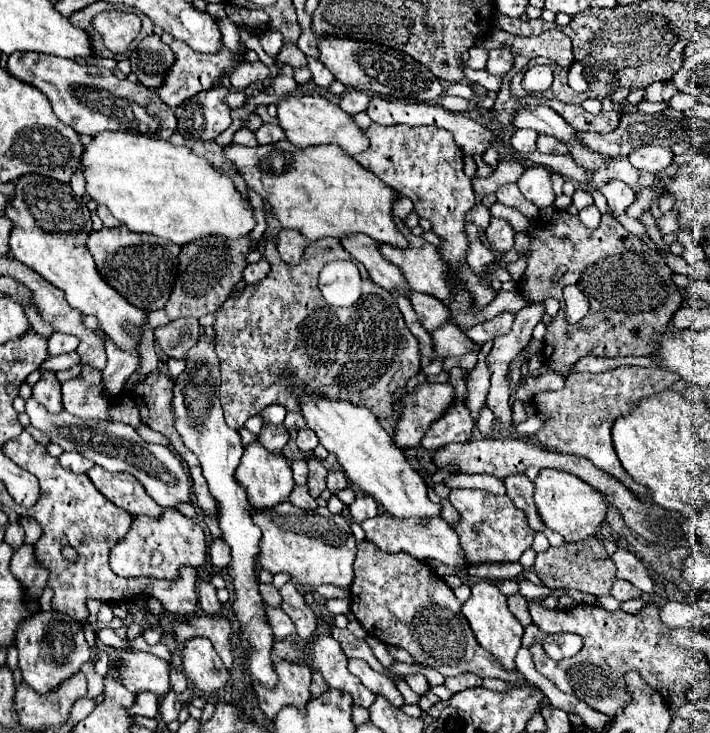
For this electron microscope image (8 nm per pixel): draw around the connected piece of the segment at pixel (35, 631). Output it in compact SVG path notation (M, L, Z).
M35 612L27 620L21 620L15 632L15 646L19 650L23 680L41 694L55 690L63 680L77 674L81 664L91 656L81 626L59 612Z

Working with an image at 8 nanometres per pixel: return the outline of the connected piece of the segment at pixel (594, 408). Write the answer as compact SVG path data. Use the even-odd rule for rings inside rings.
M621 366L609 372L601 374L577 374L571 372L565 376L565 386L555 392L539 392L533 396L533 404L537 414L545 418L543 428L535 434L537 440L561 454L575 454L589 458L593 466L599 466L599 470L607 472L609 476L617 478L621 484L625 484L633 494L639 498L647 498L645 486L637 484L623 468L617 458L613 440L611 440L611 428L619 416L625 416L635 410L635 406L657 392L663 392L679 378L671 372L665 372L661 368L637 368L637 366Z

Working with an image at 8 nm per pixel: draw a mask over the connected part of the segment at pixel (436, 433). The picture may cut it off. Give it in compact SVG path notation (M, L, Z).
M455 398L451 408L447 408L447 412L425 432L421 446L427 450L437 450L449 442L469 442L473 430L475 420L471 418L465 400Z

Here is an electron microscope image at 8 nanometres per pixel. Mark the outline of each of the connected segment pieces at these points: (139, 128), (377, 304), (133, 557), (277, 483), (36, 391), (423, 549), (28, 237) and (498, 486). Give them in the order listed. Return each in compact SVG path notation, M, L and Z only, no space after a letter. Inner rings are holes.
M15 52L9 56L7 64L15 78L39 88L51 100L57 118L79 134L95 136L103 130L127 130L169 140L177 128L173 110L153 90L143 88L139 82L119 80L107 68L83 66L69 58L37 52Z
M267 220L267 224L269 224L269 226L267 226L267 232L273 230L273 232L271 232L273 240L271 240L271 242L265 242L265 252L263 252L263 256L269 260L271 272L269 272L261 282L245 286L243 292L241 292L241 296L229 296L229 298L219 306L219 310L215 312L215 314L217 314L215 324L213 324L213 330L215 330L215 352L217 352L219 360L221 360L221 388L219 388L219 398L221 398L221 406L223 406L223 412L225 412L225 422L227 422L233 430L241 430L247 418L259 414L259 412L261 412L263 408L267 408L269 404L281 404L281 406L287 408L287 412L297 412L297 398L295 398L295 392L297 392L299 384L307 386L311 392L327 394L331 400L347 400L347 402L351 402L351 404L365 406L365 408L373 410L373 414L375 414L379 420L395 418L397 412L393 410L393 398L391 398L391 394L393 394L399 386L405 386L405 382L407 382L411 376L415 376L415 374L419 372L421 364L419 364L419 344L417 344L415 336L409 332L409 328L405 326L403 314L399 312L399 308L397 308L393 296L391 296L385 288L377 286L371 278L365 276L365 278L363 278L363 294L361 294L359 302L355 302L355 304L349 306L349 308L333 308L333 306L329 306L329 304L325 302L325 298L321 296L319 288L317 288L317 278L319 278L321 268L323 268L327 262L331 262L331 260L335 260L335 258L341 258L339 254L335 254L335 248L337 248L337 250L341 248L339 240L337 240L337 238L321 238L321 240L317 240L317 242L311 242L311 244L307 246L305 254L303 254L301 264L289 266L289 264L283 264L283 262L279 260L279 252L277 252L277 246L275 246L275 238L277 238L277 232L279 232L279 224L277 224L277 222L269 222L269 220ZM283 372L293 372L295 384L291 384L291 376L289 376L289 378L283 378L283 376L281 376Z
M163 508L159 518L147 516L133 518L127 536L119 540L119 544L115 544L115 548L111 550L111 570L115 570L119 576L125 578L153 576L175 580L179 576L181 566L201 568L205 564L205 552L207 546L203 528L175 508Z
M253 440L245 446L241 464L235 472L235 478L247 490L247 498L249 498L251 506L255 506L255 508L271 508L279 502L285 502L295 486L295 480L293 480L293 474L291 474L291 468L289 468L289 462L285 460L285 456L267 452L259 444L259 440Z
M45 370L39 378L39 382L33 386L33 398L47 406L49 412L61 412L61 384L55 378L53 370Z
M380 514L375 518L364 520L361 527L365 532L366 539L373 542L383 552L407 552L409 556L415 556L417 560L429 560L435 558L447 566L465 566L463 550L459 548L459 536L443 518L435 520L395 520L395 516Z
M39 174L21 176L15 180L15 194L5 208L5 216L13 222L9 236L9 254L13 258L41 274L53 286L61 288L73 308L99 318L101 330L109 334L119 348L127 348L127 352L131 352L131 348L139 348L145 312L133 308L99 276L93 256L85 248L91 232L89 208L73 196L69 184ZM125 324L135 326L133 336L125 334Z
M471 474L471 476L449 476L443 480L443 484L451 490L455 488L481 488L491 494L505 494L505 484L501 478L495 478L491 474Z

